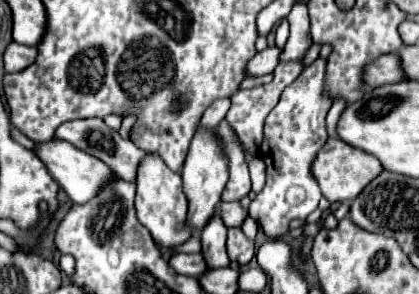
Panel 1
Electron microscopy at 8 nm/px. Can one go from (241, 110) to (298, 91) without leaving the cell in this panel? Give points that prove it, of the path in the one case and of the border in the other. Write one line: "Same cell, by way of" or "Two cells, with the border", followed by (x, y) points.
Two cells, with the border (266, 119), (270, 111), (278, 104), (284, 89), (289, 87), (305, 68)

